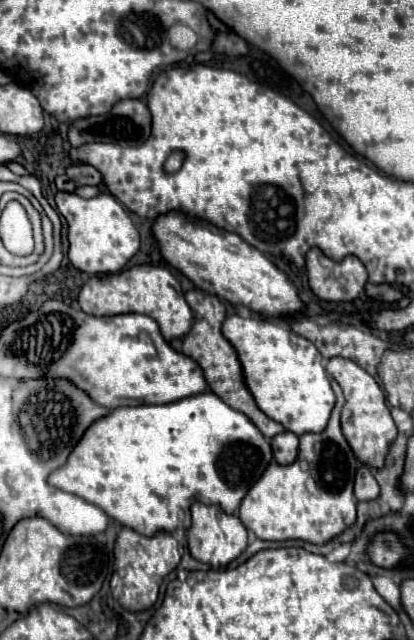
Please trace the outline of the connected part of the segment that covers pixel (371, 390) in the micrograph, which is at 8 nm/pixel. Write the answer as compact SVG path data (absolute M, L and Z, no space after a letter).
M333 357L327 363L327 373L333 379L337 379L337 383L343 389L345 407L343 407L343 413L341 413L341 427L343 427L345 439L349 441L355 457L367 467L381 469L383 461L385 461L385 455L389 451L389 445L397 437L397 427L395 427L395 421L391 419L387 403L385 403L383 389L377 385L377 381L363 367L359 367L351 359Z

